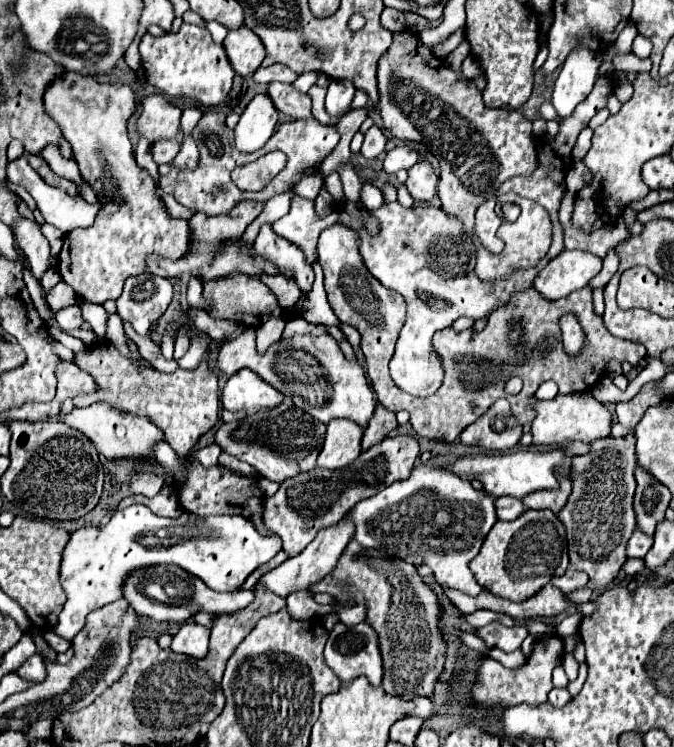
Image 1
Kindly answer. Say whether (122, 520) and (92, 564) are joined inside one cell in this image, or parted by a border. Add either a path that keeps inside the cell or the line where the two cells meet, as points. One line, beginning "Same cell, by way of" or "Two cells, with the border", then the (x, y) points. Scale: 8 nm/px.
Same cell, by way of (110, 544)

